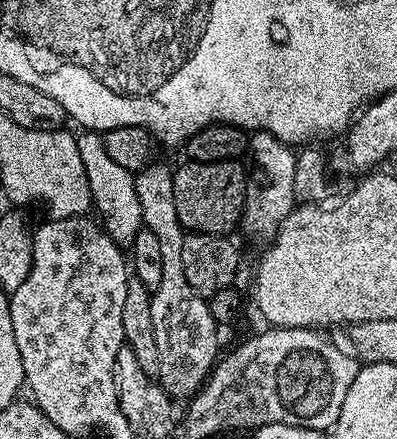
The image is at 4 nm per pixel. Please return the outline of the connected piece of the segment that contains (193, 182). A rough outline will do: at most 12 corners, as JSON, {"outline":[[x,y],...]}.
{"outline":[[240,161],[175,166],[185,230],[228,235],[244,213]]}

